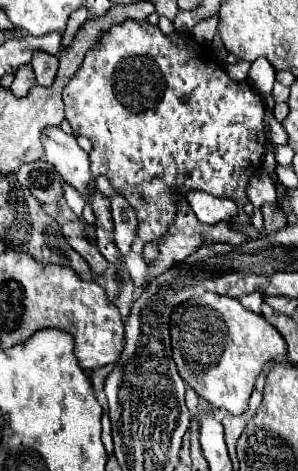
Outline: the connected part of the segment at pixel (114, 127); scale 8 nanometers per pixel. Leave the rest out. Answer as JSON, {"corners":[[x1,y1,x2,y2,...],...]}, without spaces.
{"corners":[[124,20,122,24,114,24,110,30,100,34,100,40,92,46,92,50,86,54,82,66,78,68,78,74,74,74,68,80,68,84,62,90,62,102,64,102,64,110,66,110,66,120,70,122,74,134,86,136,92,142,90,168,92,168,94,178,100,174,108,176,112,186,126,196,126,200,130,202,130,206,138,214,138,220,140,220,138,236,144,242,152,242,152,240,160,238,162,234,166,234,166,230,170,228,170,224,176,218,178,198,186,198,188,190,202,190,202,192,218,196,218,198,226,196,230,200,236,200,238,202,238,216,234,216,232,222,250,224,250,214,244,212,244,204,248,202,246,186,248,186,252,172,256,168,262,168,262,158,266,154,266,144,268,144,268,138,264,134,264,120,262,120,264,118,264,102,262,102,262,96,248,82,230,80,228,74,224,72,224,68,220,64,216,64,214,58,210,58,210,52,206,48,202,48,202,44,198,44,196,38,192,38,190,34,174,32,174,34,166,36,160,32,158,26,152,26,146,20,144,22]]}

